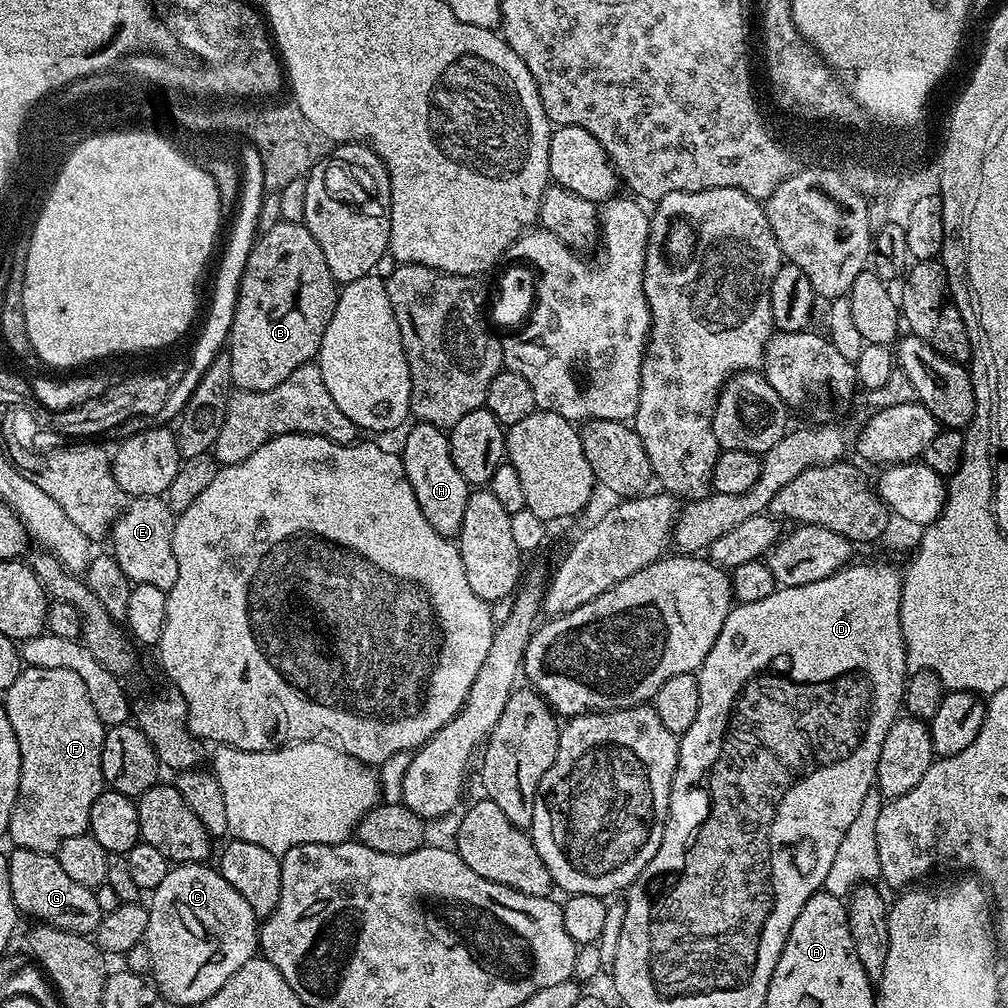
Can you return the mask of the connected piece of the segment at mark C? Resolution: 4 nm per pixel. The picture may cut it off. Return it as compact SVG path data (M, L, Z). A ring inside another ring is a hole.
M201 862L169 867L166 878L162 878L162 883L150 893L152 904L147 905L148 925L142 943L150 950L150 976L154 987L172 1006L206 1002L206 998L218 994L228 979L238 974L238 970L242 970L258 952L258 918L254 910L250 910L250 902L222 878L220 871L208 866Z

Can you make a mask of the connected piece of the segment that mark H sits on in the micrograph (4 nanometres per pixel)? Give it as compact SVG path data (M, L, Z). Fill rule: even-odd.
M413 423L413 428L404 436L404 449L398 455L406 470L406 478L414 490L414 498L418 498L418 506L422 506L422 514L426 514L426 522L438 530L438 534L449 538L459 537L462 530L462 517L466 514L466 502L470 485L462 474L458 474L458 466L454 466L454 458L450 454L448 432L433 424Z

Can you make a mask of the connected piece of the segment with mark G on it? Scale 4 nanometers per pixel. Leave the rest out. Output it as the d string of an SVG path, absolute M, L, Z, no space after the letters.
M13 847L11 851L7 853L10 894L14 894L17 913L24 915L25 912L26 915L33 916L33 921L49 924L67 932L95 933L96 927L100 925L102 913L93 889L73 882L66 875L66 870L62 870L53 853L18 847Z

